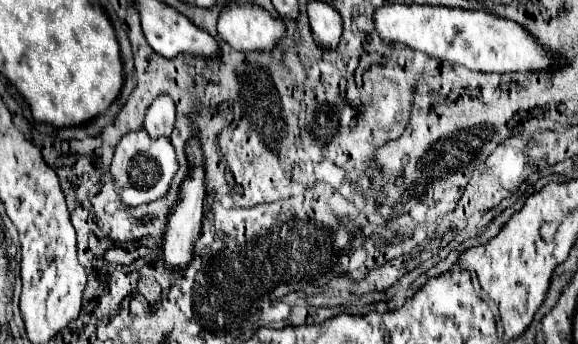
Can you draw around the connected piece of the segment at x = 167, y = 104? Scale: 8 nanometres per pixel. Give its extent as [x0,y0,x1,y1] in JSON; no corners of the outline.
[144,95,176,135]

